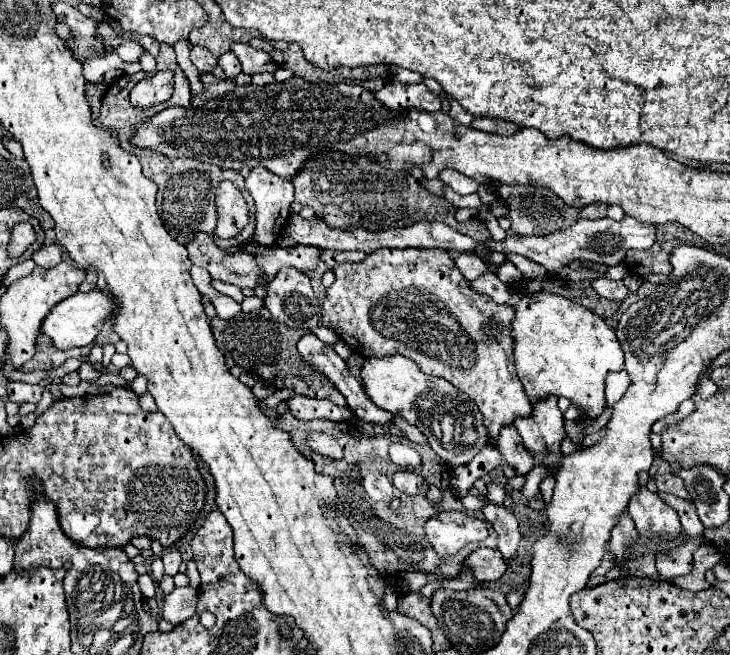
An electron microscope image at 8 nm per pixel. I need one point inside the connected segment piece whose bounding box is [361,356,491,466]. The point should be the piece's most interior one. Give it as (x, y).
(452, 423)

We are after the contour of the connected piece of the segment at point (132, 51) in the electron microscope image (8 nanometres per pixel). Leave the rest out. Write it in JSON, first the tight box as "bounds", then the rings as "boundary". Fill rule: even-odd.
{"bounds":[115,40,145,62],"boundary":[[[127,40],[125,44],[117,46],[115,52],[121,56],[123,62],[139,62],[141,54],[145,54],[145,48],[139,42],[135,42],[135,40]]]}

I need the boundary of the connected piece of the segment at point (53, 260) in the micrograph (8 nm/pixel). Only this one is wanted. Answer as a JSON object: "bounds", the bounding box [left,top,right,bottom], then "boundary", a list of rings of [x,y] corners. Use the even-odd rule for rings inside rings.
{"bounds":[33,244,63,268],"boundary":[[[49,244],[49,246],[41,246],[41,250],[33,254],[33,260],[37,266],[53,268],[61,262],[61,256],[63,256],[63,248],[59,244]]]}

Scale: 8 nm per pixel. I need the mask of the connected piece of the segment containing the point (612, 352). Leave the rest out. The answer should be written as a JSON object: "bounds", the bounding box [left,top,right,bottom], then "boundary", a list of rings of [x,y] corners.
{"bounds":[513,292,623,418],"boundary":[[[525,292],[519,296],[519,302],[515,302],[513,310],[513,354],[519,380],[523,382],[527,396],[531,396],[531,400],[541,400],[549,394],[567,396],[585,412],[587,418],[597,418],[605,408],[605,376],[609,372],[623,370],[623,350],[615,332],[601,316],[593,314],[585,306],[549,292]]]}

